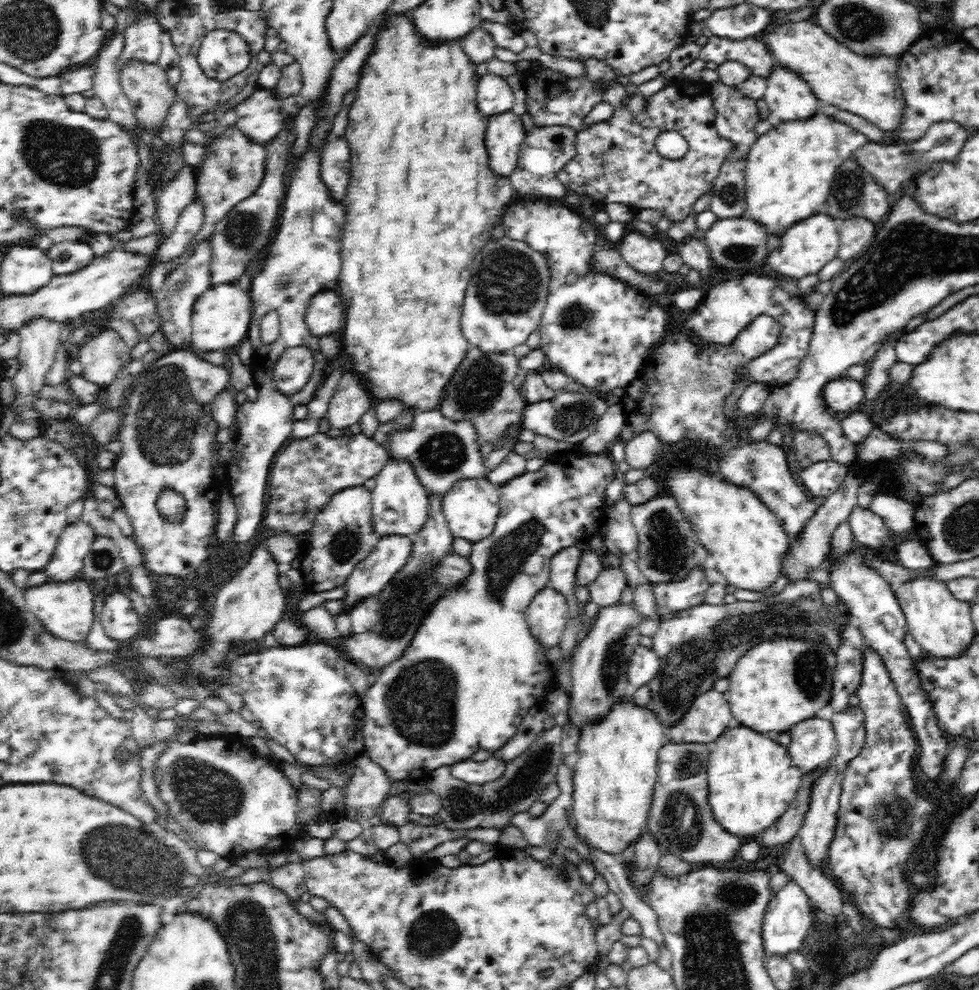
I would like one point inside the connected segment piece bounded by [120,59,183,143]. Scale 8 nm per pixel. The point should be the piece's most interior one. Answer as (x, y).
(145, 84)

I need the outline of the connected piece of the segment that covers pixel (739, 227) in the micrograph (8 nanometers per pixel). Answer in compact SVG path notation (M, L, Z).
M742 217L720 218L710 226L708 232L699 232L710 250L710 256L716 264L726 268L754 268L764 264L764 258L770 254L773 241L762 225L752 219Z

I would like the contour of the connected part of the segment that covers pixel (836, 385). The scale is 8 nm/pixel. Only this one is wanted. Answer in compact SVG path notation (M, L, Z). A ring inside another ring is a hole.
M840 377L826 384L823 395L828 409L835 412L846 412L846 410L857 410L862 406L865 391L862 382Z

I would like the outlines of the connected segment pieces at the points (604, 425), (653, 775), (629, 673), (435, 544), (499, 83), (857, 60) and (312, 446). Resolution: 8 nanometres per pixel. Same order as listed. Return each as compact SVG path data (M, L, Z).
M614 403L600 416L600 420L596 424L596 430L578 444L584 446L584 450L589 453L607 451L608 446L619 436L622 424L625 422L626 418L623 406Z
M624 699L613 706L608 715L599 723L583 728L577 750L571 762L573 771L573 816L575 830L590 850L604 852L606 855L620 855L630 844L637 843L639 836L647 830L649 812L657 781L657 754L664 746L664 725L648 709Z
M641 644L632 650L632 656L626 666L626 678L631 686L640 688L654 678L659 673L660 659L651 649L643 647Z
M430 495L430 520L416 535L411 536L411 556L404 566L394 574L394 578L377 594L376 599L380 603L379 617L372 630L357 635L352 633L341 639L326 642L338 651L347 654L352 662L361 662L372 672L377 672L390 662L398 660L410 646L416 631L420 630L428 612L437 600L448 589L443 584L438 584L435 579L434 567L437 567L446 556L456 554L452 548L455 536L448 528L441 508L443 496Z
M495 74L480 76L475 96L478 112L493 117L508 112L514 106L514 93L507 80Z
M782 19L780 26L770 24L760 39L776 60L776 65L800 76L820 100L857 114L884 132L897 130L904 108L903 90L898 85L897 76L901 54L866 58L840 44L817 26L813 19Z
M316 433L308 438L292 439L274 457L270 476L268 502L263 519L266 532L279 534L290 533L298 535L314 528L316 516L330 504L332 498L344 488L363 486L364 481L375 478L388 462L386 449L374 439L364 434Z

